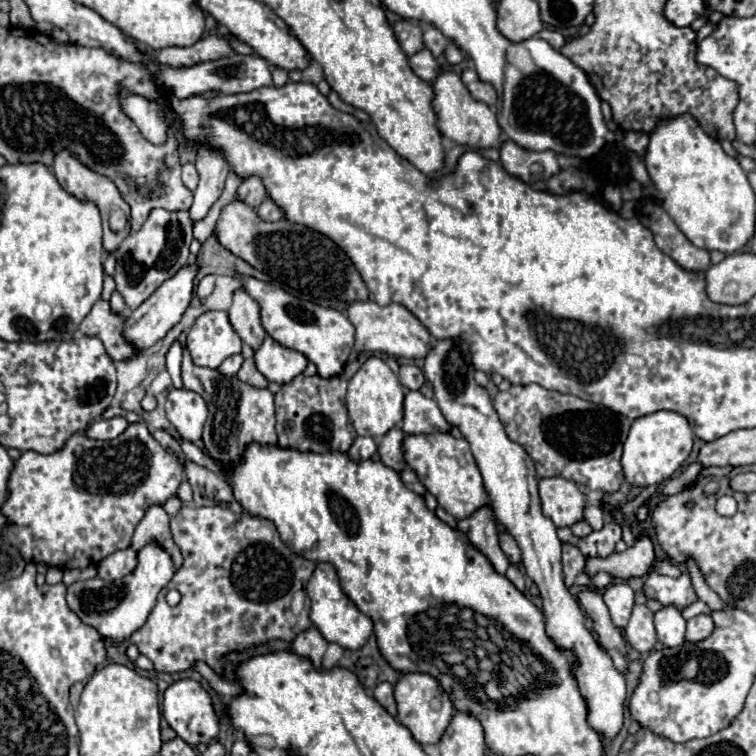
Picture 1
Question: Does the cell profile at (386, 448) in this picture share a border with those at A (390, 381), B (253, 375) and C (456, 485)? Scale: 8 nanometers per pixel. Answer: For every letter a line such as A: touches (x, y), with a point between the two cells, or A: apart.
A: touches (387, 431)
B: apart
C: touches (403, 451)

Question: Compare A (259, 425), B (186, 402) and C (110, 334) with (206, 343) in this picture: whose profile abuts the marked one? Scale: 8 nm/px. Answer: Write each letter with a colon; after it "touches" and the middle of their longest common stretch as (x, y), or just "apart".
A: touches (198, 364)
B: apart
C: apart

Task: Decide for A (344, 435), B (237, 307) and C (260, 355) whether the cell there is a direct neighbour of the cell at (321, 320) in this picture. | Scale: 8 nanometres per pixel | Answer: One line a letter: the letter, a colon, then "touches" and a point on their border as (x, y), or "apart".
A: touches (328, 377)
B: touches (259, 309)
C: touches (288, 348)

